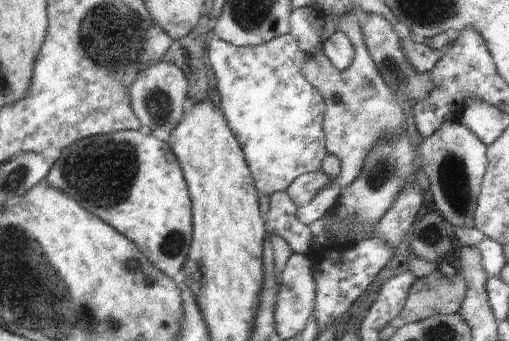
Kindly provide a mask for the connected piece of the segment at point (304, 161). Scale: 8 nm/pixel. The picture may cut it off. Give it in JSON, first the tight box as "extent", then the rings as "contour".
{"extent":[207,33,328,196],"contour":[[[290,33],[253,47],[237,47],[215,37],[207,46],[207,57],[212,83],[219,90],[221,110],[241,146],[257,193],[271,196],[275,192],[286,192],[299,176],[322,171],[323,158],[328,154],[323,133],[325,102],[301,74],[308,55],[298,48]]]}

